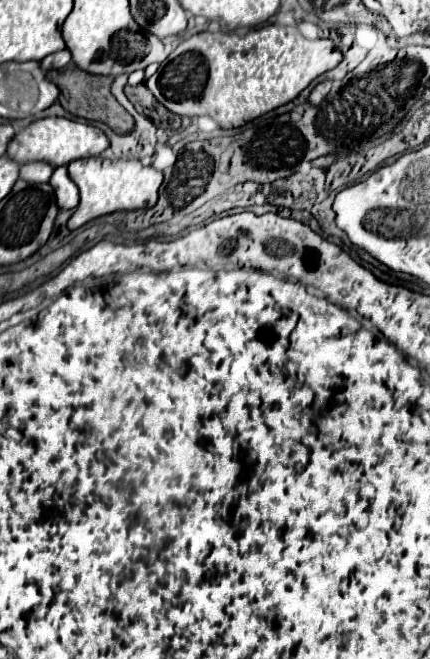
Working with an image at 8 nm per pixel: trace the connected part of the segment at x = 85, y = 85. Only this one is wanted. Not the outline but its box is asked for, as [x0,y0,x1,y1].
[49,63,133,135]

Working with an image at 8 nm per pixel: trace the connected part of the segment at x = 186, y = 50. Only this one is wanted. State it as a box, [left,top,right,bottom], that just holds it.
[145,25,343,129]

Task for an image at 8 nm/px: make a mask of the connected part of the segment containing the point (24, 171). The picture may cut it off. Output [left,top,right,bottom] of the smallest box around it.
[19,163,53,183]

